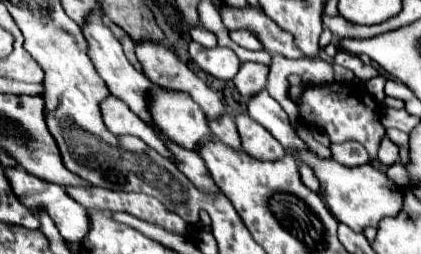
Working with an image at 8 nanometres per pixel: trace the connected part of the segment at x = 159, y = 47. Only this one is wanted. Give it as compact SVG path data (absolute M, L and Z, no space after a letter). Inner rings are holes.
M141 42L141 44L137 44L135 52L137 52L137 58L139 58L141 66L143 66L145 76L153 84L157 84L157 86L161 86L165 90L173 90L173 92L187 92L201 106L201 110L205 112L205 116L209 120L217 120L219 116L225 114L225 108L223 108L221 100L217 98L217 94L199 76L195 76L169 48L165 48L163 44L157 44L157 42Z

